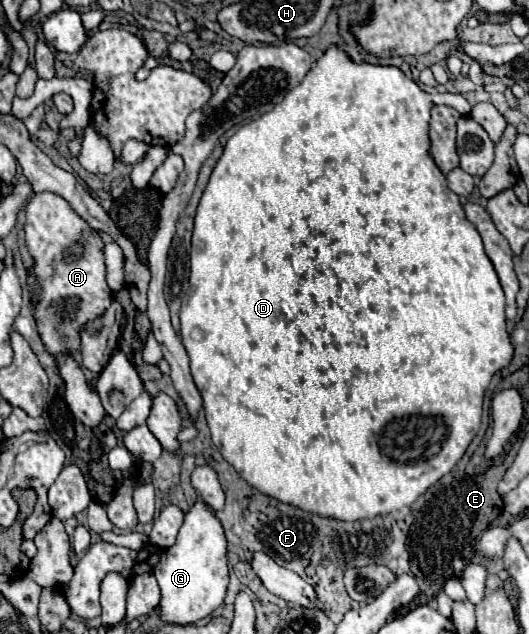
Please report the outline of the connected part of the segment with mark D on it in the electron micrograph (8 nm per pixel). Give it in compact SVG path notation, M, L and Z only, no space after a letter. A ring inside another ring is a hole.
M329 47L325 55L315 63L315 67L305 75L305 79L291 89L285 99L271 109L269 113L261 115L259 119L243 125L227 143L223 149L221 159L217 161L211 179L201 195L201 201L197 205L195 213L195 227L193 227L193 241L191 241L191 279L187 295L183 297L181 305L181 339L191 359L191 375L193 381L203 397L203 409L205 419L211 429L211 439L221 451L221 455L235 467L235 471L249 481L257 491L289 505L297 505L299 509L305 509L307 513L319 515L319 517L333 517L339 521L359 521L359 519L373 519L377 515L385 515L391 511L399 511L413 501L417 501L431 485L435 485L443 475L447 475L463 457L465 449L477 435L481 427L481 405L485 397L485 389L491 383L491 377L509 365L513 357L511 339L505 327L505 295L499 283L499 277L493 269L493 263L483 251L481 237L477 229L465 219L463 207L459 197L447 187L445 175L435 165L431 153L429 153L429 111L431 107L439 103L439 95L431 95L419 89L419 85L411 79L407 79L397 67L383 67L383 65L369 65L369 63L353 63L345 53L341 53L337 47ZM405 417L439 417L433 419L433 427L385 427L389 423L395 423Z

